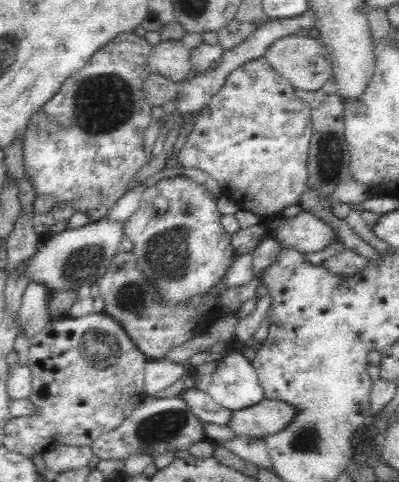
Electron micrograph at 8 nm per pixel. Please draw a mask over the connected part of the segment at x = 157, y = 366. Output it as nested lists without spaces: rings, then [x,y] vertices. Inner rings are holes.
[[[168,359],[147,361],[145,363],[142,392],[145,396],[155,396],[169,388],[177,379],[189,379],[194,371],[185,374],[182,364],[175,364]]]

